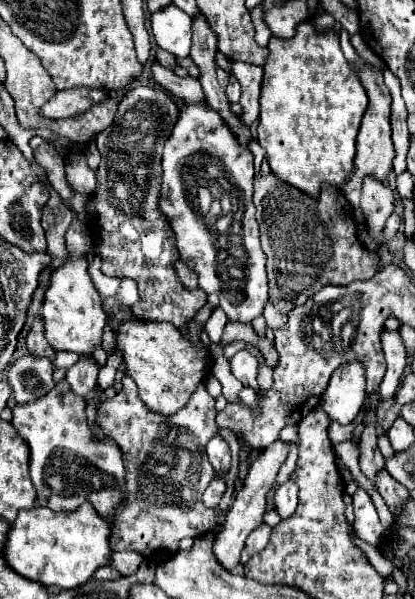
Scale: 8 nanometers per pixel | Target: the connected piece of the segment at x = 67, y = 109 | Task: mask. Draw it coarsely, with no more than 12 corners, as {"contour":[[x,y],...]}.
{"contour":[[93,87],[57,91],[41,113],[49,119],[77,117],[109,97]]}

